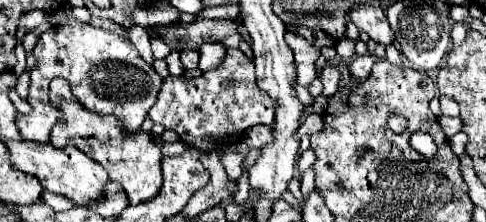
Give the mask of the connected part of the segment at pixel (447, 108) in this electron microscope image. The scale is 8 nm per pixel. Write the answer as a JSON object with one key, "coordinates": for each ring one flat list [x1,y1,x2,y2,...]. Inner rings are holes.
{"coordinates":[[439,96,441,100,441,112,443,116,459,116,459,104,447,96]]}

